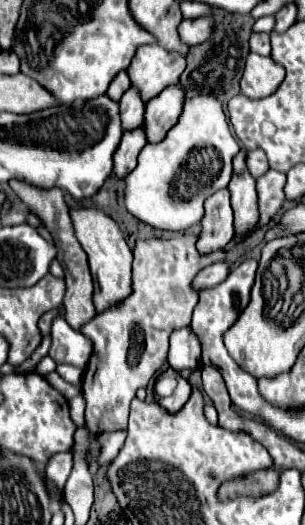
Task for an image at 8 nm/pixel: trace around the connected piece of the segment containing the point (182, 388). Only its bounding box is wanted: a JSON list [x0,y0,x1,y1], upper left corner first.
[157,373,191,411]

